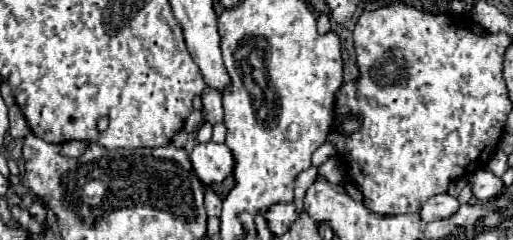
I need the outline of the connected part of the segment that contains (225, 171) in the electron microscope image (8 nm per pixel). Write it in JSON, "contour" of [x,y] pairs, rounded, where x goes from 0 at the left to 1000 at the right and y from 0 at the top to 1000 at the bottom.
{"contour":[[[384,600],[368,642],[376,708],[396,767],[435,758],[454,717],[454,642],[439,600]]]}

